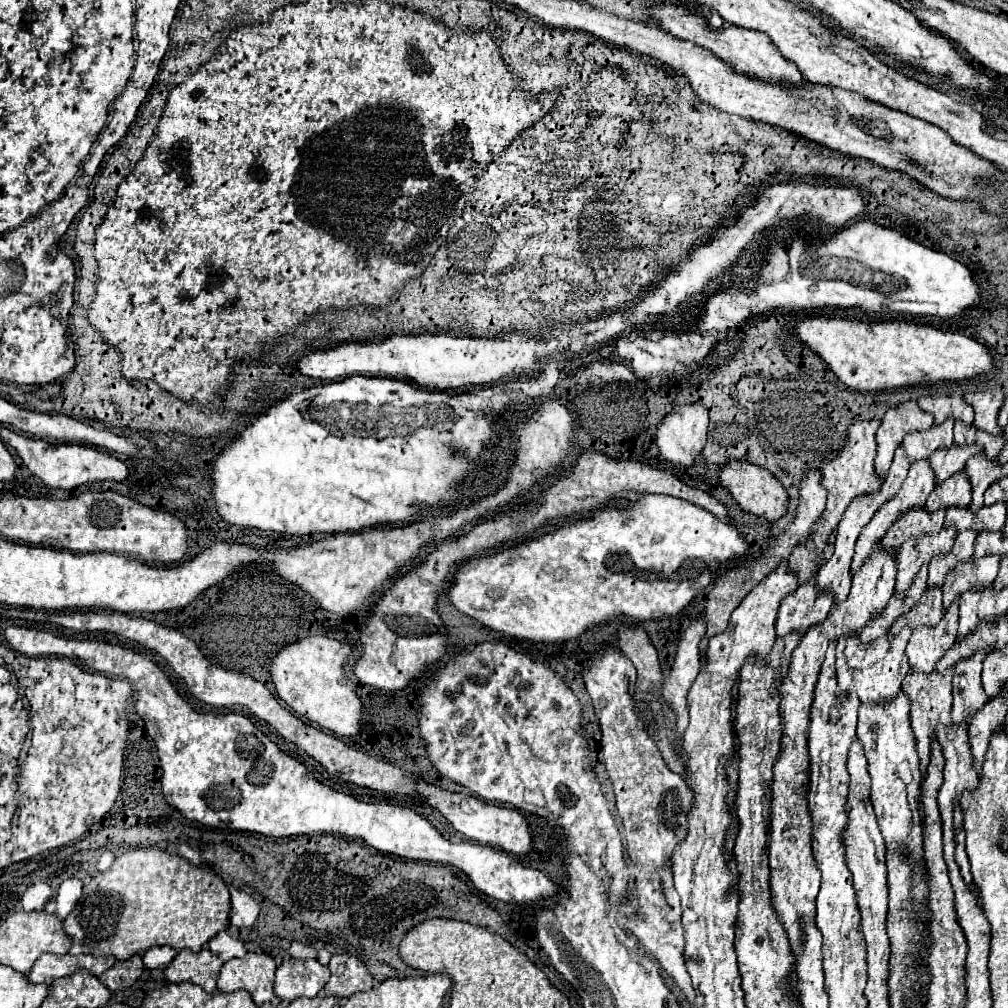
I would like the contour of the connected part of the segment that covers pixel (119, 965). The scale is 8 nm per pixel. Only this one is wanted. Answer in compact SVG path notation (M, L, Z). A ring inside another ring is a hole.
M134 956L126 962L116 962L110 970L106 970L102 976L100 976L100 982L112 990L112 992L120 992L120 990L126 990L130 988L142 974L144 970L144 964L142 964L142 958L140 956Z

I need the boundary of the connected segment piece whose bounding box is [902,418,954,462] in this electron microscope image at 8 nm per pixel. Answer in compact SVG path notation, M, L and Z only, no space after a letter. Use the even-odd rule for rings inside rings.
M954 418L944 420L942 424L932 424L926 432L912 432L902 440L902 446L906 448L906 454L910 462L916 462L920 458L930 458L938 448L950 448L952 440L952 428Z

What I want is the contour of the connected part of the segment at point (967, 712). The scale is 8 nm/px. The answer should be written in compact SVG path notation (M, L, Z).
M978 652L978 656L970 656L970 660L960 660L956 664L952 680L952 722L956 726L960 726L964 718L972 718L974 712L988 702L980 684L984 656L984 652Z

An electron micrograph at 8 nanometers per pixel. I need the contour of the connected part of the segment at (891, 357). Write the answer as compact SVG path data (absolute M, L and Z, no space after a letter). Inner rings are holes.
M812 316L798 322L794 338L818 354L840 378L840 382L860 392L906 388L930 380L962 380L988 374L994 366L988 348L980 342L958 332L942 332L928 324L860 322Z

